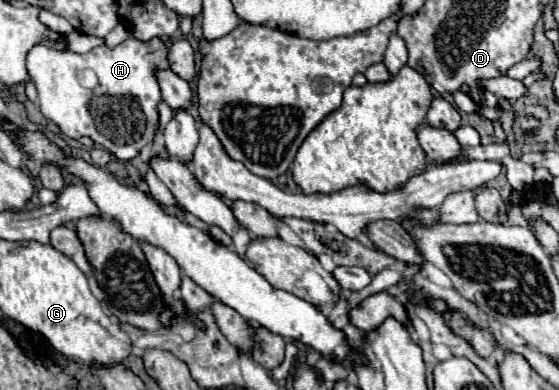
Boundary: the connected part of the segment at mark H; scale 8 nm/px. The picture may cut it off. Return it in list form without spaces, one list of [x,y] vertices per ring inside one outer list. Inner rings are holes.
[[[126,39],[114,49],[102,45],[82,55],[36,45],[26,55],[26,69],[38,89],[42,115],[54,121],[66,137],[92,137],[98,147],[104,147],[120,161],[130,161],[156,133],[156,105],[162,97],[154,71],[168,69],[166,55],[168,49],[160,39],[148,43]],[[92,103],[94,109],[90,111]]]

